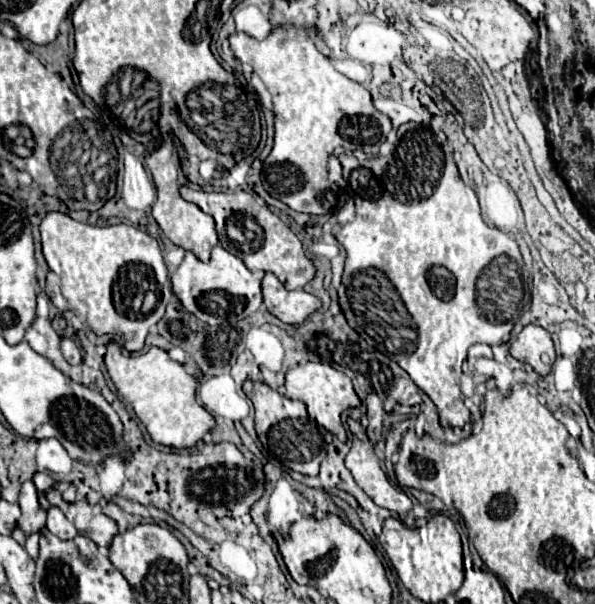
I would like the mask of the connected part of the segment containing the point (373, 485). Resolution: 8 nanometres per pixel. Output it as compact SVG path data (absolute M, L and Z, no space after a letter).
M351 421L349 427L351 427L351 431L353 431L353 447L351 447L351 451L349 451L347 459L345 459L345 465L347 465L347 469L353 473L357 485L359 485L379 507L385 507L385 509L393 511L406 526L413 527L415 517L411 499L409 499L399 487L395 487L395 485L391 485L391 483L387 481L385 473L383 473L381 467L379 467L379 459L377 459L377 455L375 455L375 451L373 451L373 443L367 439L363 425Z

